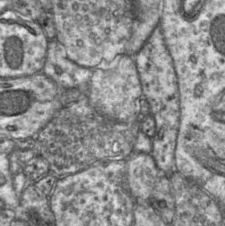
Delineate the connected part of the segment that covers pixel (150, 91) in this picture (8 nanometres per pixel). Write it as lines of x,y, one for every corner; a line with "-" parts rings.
158,25
141,48
133,56
139,74
143,98
150,105
150,115
156,122
156,133
151,139
141,130
137,135
134,152
150,154
161,174
169,175
176,171
175,148
180,125
180,101
177,76
173,59
166,47
161,27

